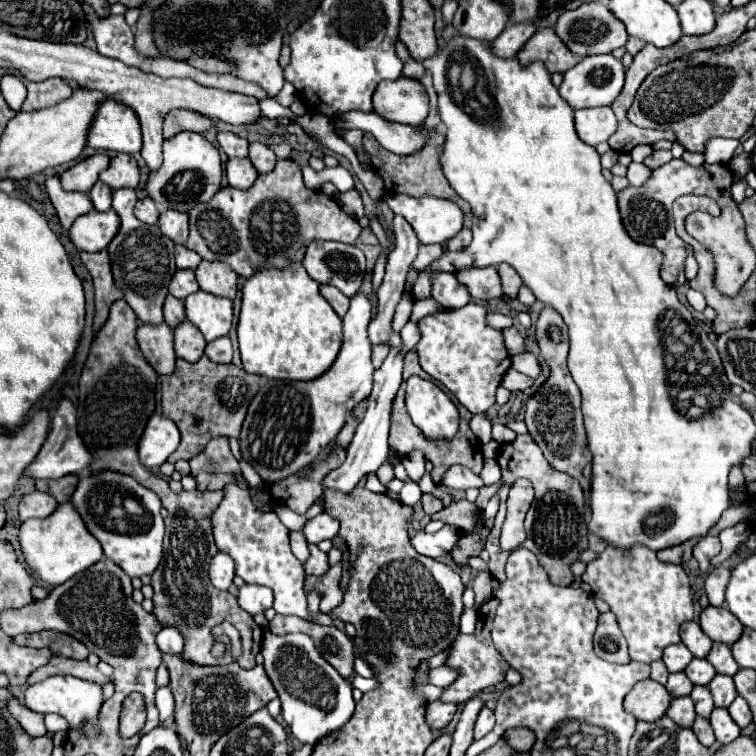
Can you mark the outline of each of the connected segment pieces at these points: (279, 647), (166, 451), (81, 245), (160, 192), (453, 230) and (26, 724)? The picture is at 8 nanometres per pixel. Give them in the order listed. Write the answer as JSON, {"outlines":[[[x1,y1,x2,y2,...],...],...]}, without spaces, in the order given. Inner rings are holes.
{"outlines":[[[266,632,262,638,262,656,264,670,280,696,282,716,300,742,316,744,352,718,356,704,352,698,352,684,322,658,308,634,272,636]],[[152,414,138,442,140,462,146,468,162,466,168,460,168,456,178,448,178,444,180,444,178,426,162,414]],[[92,210,76,218,68,236,80,252,100,252,110,244,110,240,118,232,118,226,120,218,114,214,114,210]],[[180,132,172,138,164,140,164,162,160,166,160,170,152,170,148,174,146,180,146,192,148,196,158,204,160,210,184,210,190,212,196,204,200,202,208,202,218,190,220,190,220,182,222,182,222,164,220,164,220,154,218,150,202,136,196,132],[184,170,192,170,196,176,192,178,192,182,188,182,188,186,184,186,184,190,180,190,180,196,168,196,166,194,166,186,170,184,170,180]],[[386,194,384,202,394,210,394,214,402,214,412,224,422,244,444,244,462,230,462,210,450,200]],[[12,696,12,698,8,700,8,710,10,710,10,714,20,722,20,726,22,726,30,736,44,736,44,734,46,734,44,716,28,710,24,704,18,702,16,696]]]}

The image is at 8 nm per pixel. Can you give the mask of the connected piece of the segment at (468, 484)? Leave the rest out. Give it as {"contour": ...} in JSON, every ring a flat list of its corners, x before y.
{"contour":[[452,466,444,472,442,486,466,490,466,488,480,488,480,486,484,486,484,482,482,482,480,476,472,474,472,470,468,470,464,466]]}

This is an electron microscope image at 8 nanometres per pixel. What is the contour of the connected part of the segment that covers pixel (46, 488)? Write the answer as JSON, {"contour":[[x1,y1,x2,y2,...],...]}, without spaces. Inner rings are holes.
{"contour":[[76,474,62,476,58,480,36,480,36,490,46,492,46,494,52,494,60,504,64,504,64,502,70,500,72,490,76,486,76,480,78,480]]}

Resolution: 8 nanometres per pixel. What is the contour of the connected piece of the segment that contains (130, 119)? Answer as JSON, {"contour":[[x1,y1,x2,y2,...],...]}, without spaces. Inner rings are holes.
{"contour":[[102,100,94,114,92,126,88,128,86,146,104,152,140,152,142,136,136,114,120,102]]}

